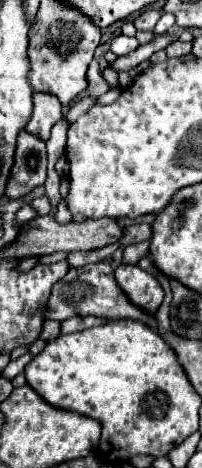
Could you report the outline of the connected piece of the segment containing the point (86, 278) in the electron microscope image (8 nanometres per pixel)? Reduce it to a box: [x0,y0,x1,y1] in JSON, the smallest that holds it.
[48,262,158,330]

